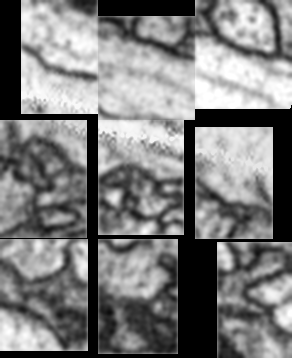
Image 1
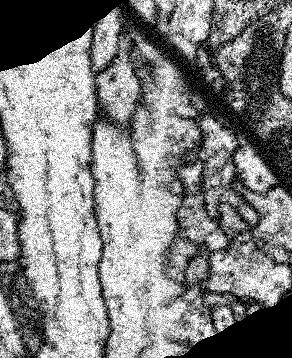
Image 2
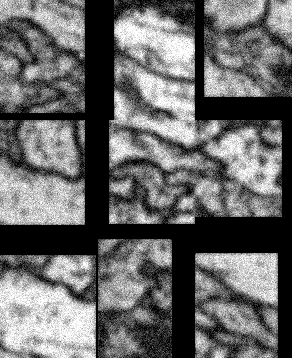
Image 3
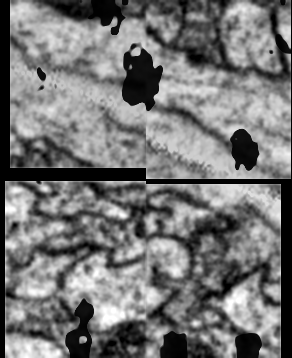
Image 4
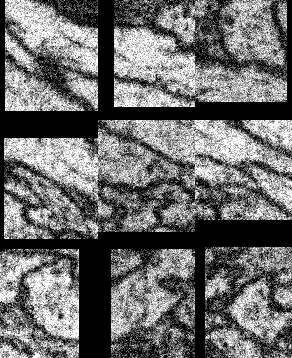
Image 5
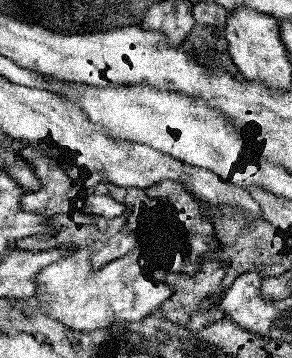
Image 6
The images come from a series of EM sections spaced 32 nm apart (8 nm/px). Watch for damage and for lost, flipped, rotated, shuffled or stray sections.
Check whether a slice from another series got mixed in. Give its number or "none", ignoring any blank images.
none

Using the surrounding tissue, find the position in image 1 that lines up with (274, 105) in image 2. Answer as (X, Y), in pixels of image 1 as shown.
(140, 338)

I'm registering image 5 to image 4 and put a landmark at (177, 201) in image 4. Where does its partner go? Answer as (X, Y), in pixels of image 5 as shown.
(178, 189)

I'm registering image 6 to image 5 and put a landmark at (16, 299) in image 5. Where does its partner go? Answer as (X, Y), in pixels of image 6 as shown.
(35, 292)

